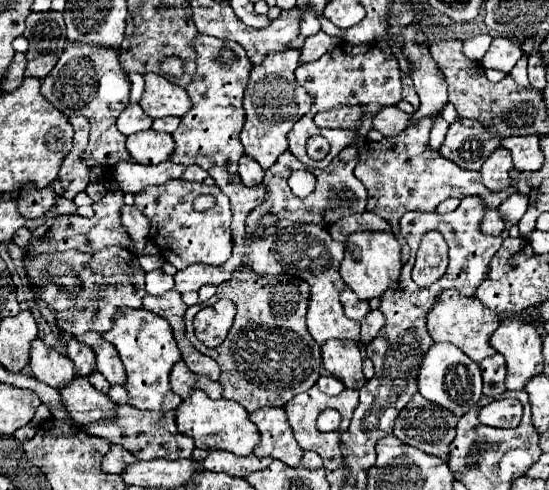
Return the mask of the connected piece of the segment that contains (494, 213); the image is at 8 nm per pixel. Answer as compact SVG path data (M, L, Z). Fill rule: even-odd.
M420 118L412 126L408 126L406 132L400 132L394 138L384 138L382 142L366 142L358 148L358 164L354 168L354 176L368 190L366 210L384 218L392 226L392 232L398 236L398 222L404 212L434 212L436 206L446 198L478 196L486 206L486 214L482 218L482 232L498 236L504 230L504 222L498 216L498 206L516 190L506 188L506 192L498 194L486 192L480 172L458 168L452 160L438 156L438 152L430 148L430 128L432 118Z

